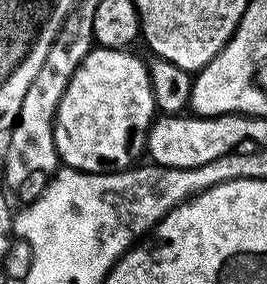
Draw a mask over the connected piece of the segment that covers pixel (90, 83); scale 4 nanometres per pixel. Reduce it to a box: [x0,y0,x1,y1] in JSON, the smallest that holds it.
[53,46,157,173]

